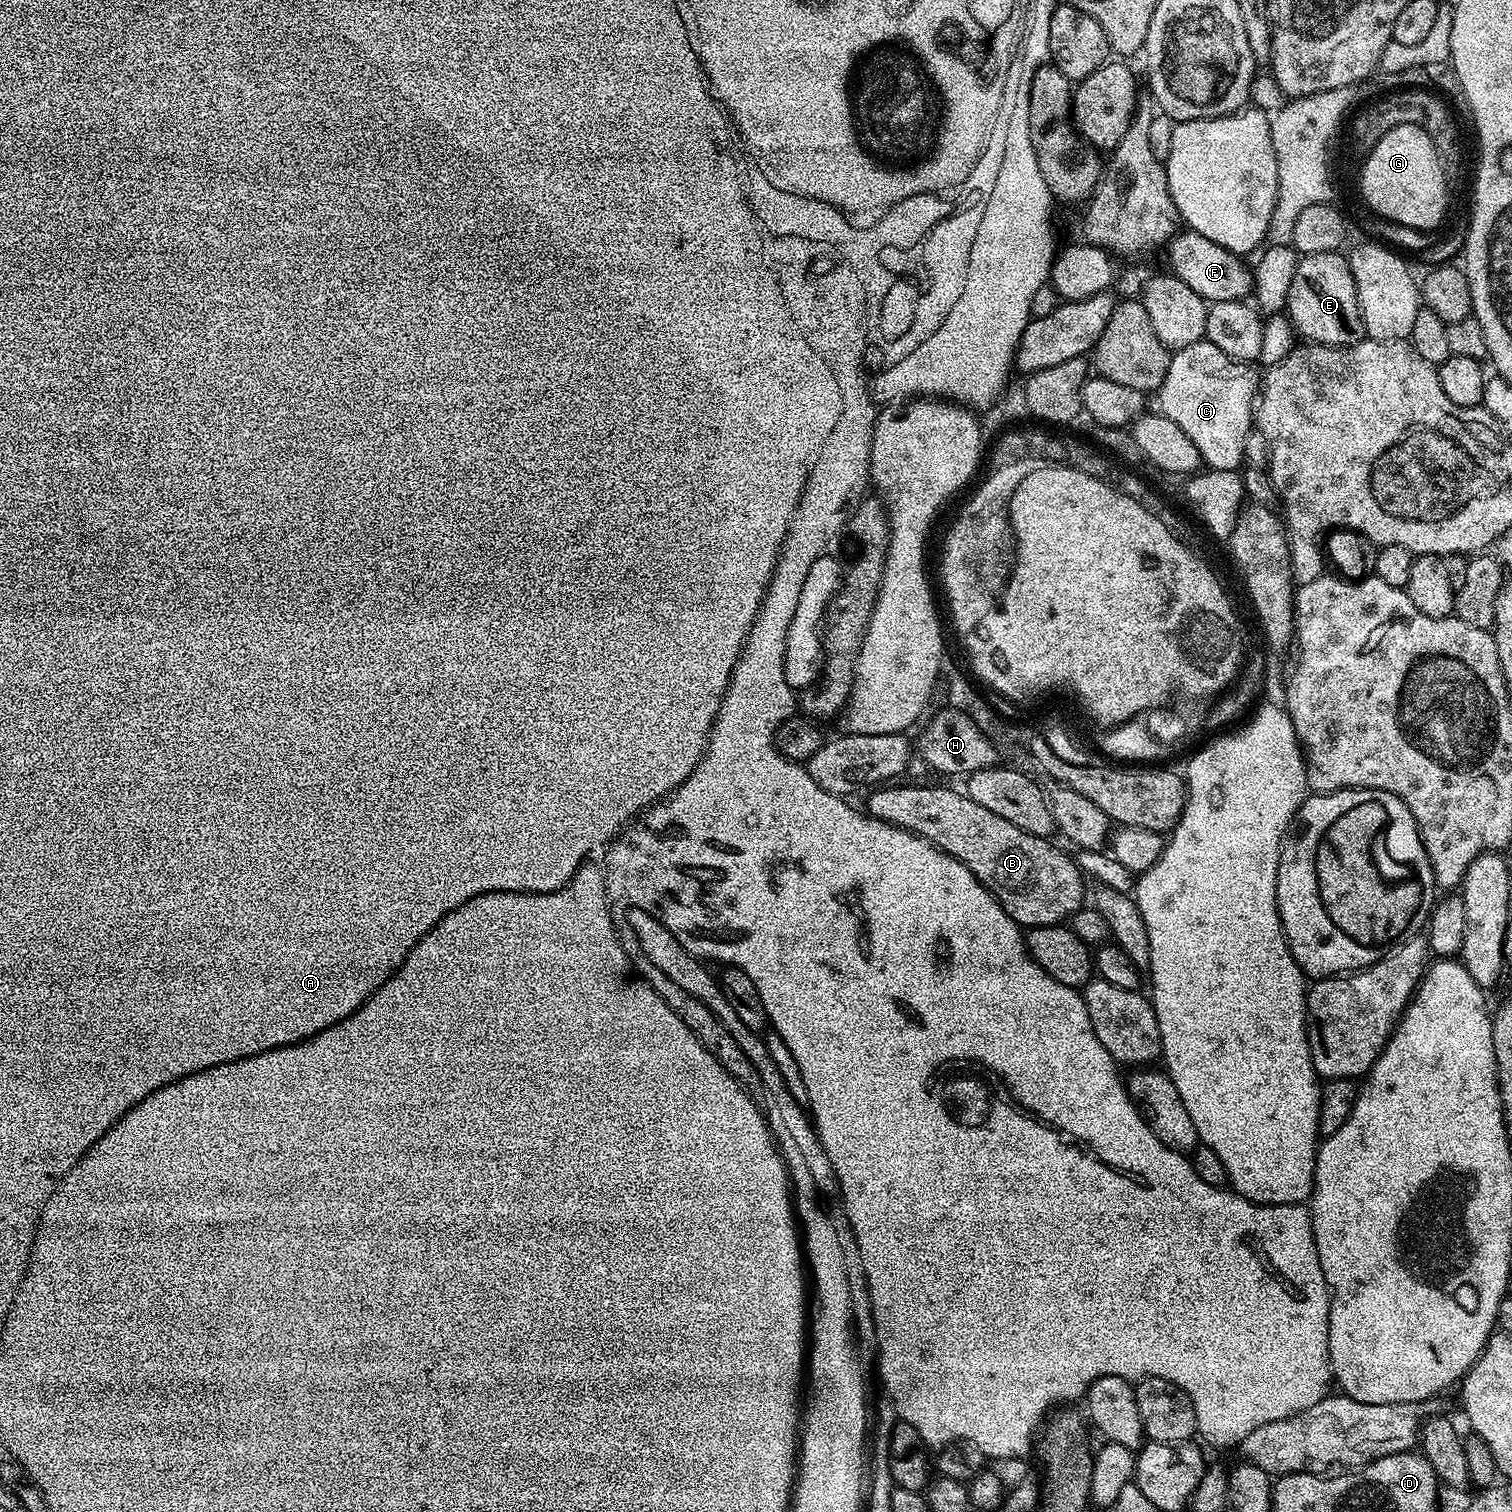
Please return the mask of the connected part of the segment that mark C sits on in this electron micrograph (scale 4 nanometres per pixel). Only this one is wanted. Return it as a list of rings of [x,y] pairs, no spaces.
[[[1206,338],[1175,353],[1158,390],[1159,411],[1178,422],[1182,434],[1194,442],[1201,461],[1217,472],[1235,472],[1244,464],[1246,438],[1254,430],[1254,409],[1262,376],[1248,362],[1232,360]]]

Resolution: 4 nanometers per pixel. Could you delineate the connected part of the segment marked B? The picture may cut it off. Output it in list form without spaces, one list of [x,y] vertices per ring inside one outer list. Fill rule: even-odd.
[[[880,786],[869,791],[867,815],[887,824],[895,824],[908,832],[929,840],[935,848],[942,849],[958,862],[962,862],[984,885],[987,891],[995,896],[1003,906],[1004,912],[1018,925],[1025,929],[1041,928],[1047,924],[1061,924],[1071,919],[1073,913],[1083,907],[1084,884],[1083,872],[1077,866],[1075,859],[1060,848],[1055,848],[1051,839],[1035,836],[1014,822],[1006,822],[1006,818],[998,818],[991,810],[978,806],[963,791],[955,792],[952,788],[890,788]]]

